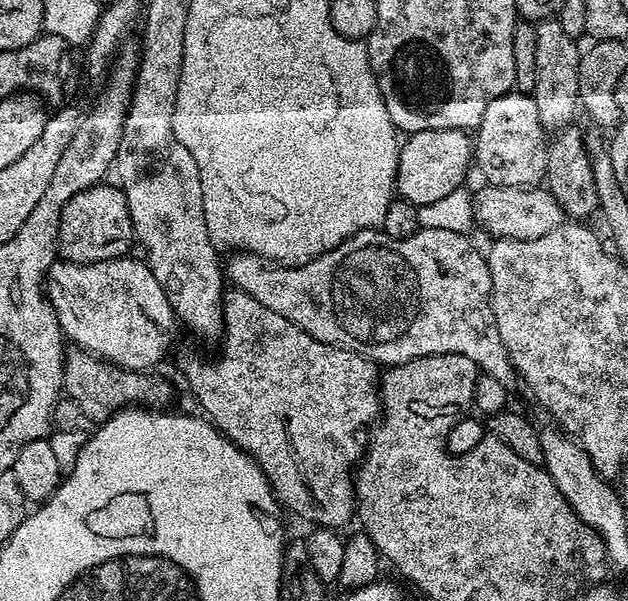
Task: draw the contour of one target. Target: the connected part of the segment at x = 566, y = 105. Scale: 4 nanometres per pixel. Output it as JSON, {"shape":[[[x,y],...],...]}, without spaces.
{"shape":[[[548,17],[545,21],[536,23],[537,35],[535,36],[535,88],[532,97],[535,108],[539,108],[539,120],[546,132],[565,130],[574,125],[576,114],[579,114],[579,60],[581,50],[578,43],[567,32],[563,32],[563,24],[556,17]]]}

